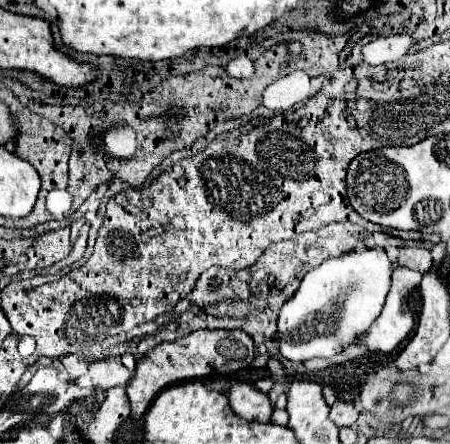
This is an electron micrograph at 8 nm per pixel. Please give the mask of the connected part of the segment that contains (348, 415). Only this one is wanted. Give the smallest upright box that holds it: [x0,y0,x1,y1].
[330,401,358,427]

